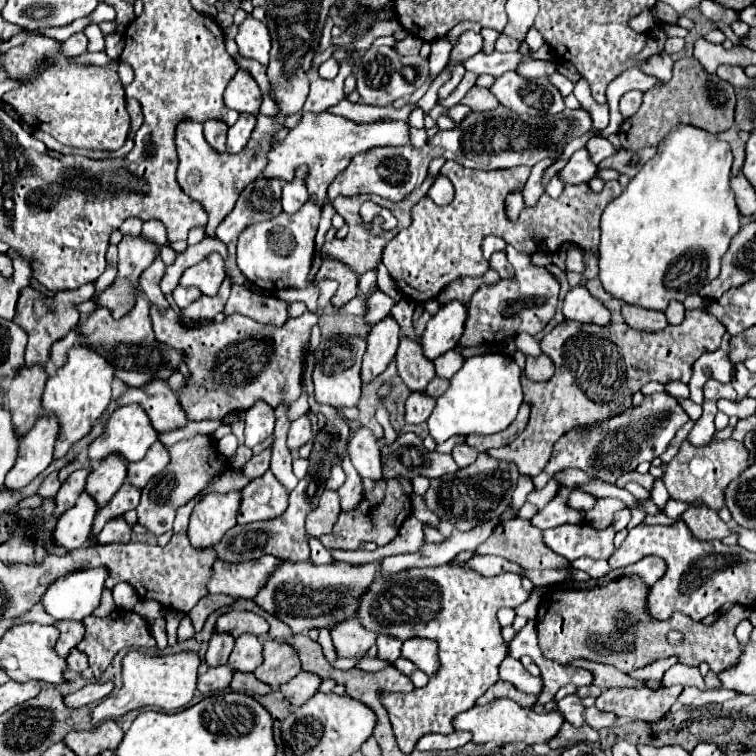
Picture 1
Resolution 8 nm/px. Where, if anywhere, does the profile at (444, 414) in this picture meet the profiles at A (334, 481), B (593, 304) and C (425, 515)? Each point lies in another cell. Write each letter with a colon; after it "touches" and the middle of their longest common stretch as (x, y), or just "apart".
A: apart
B: apart
C: apart

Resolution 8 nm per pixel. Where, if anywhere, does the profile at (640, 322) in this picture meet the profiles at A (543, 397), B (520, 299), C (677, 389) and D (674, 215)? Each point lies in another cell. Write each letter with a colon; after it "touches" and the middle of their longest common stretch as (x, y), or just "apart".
A: touches (644, 329)
B: apart
C: apart
D: touches (644, 307)

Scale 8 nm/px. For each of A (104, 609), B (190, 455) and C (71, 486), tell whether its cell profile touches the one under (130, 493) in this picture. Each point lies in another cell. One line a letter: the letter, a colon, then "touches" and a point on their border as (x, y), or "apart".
A: apart
B: touches (140, 498)
C: apart

